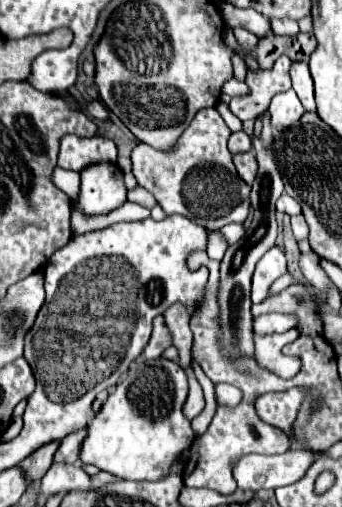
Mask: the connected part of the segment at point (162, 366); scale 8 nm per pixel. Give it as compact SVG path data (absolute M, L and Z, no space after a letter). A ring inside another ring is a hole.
M165 357L135 361L127 377L115 387L89 423L81 461L109 471L119 479L159 481L167 477L179 453L195 441L191 421L181 411L185 399L187 377L175 361Z

